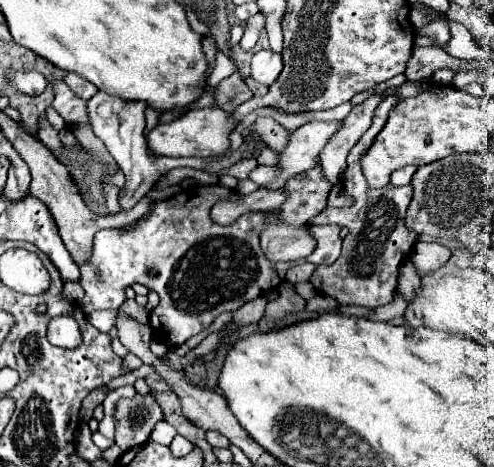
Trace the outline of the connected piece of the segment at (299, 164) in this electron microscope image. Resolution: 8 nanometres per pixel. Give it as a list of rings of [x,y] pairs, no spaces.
[[[331,120],[331,122],[307,122],[301,128],[297,128],[289,136],[287,148],[281,152],[281,176],[269,186],[269,188],[279,188],[285,184],[287,178],[291,178],[297,172],[305,172],[309,168],[315,168],[321,158],[321,150],[325,144],[333,138],[333,134],[341,128],[343,120]]]

